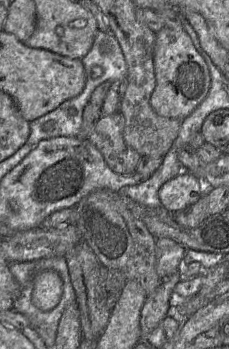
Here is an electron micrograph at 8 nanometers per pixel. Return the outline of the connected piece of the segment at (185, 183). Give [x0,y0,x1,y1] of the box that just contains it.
[159,170,207,213]

